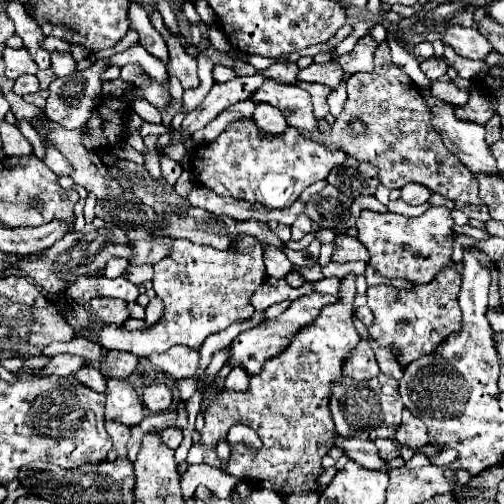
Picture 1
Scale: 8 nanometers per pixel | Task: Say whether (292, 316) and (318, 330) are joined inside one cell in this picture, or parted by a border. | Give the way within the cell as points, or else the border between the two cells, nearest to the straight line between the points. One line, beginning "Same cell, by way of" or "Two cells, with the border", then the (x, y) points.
Two cells, with the border (265, 364), (268, 360), (279, 356), (288, 348), (292, 338), (300, 330), (312, 324), (325, 307), (337, 303), (339, 301), (338, 295)

